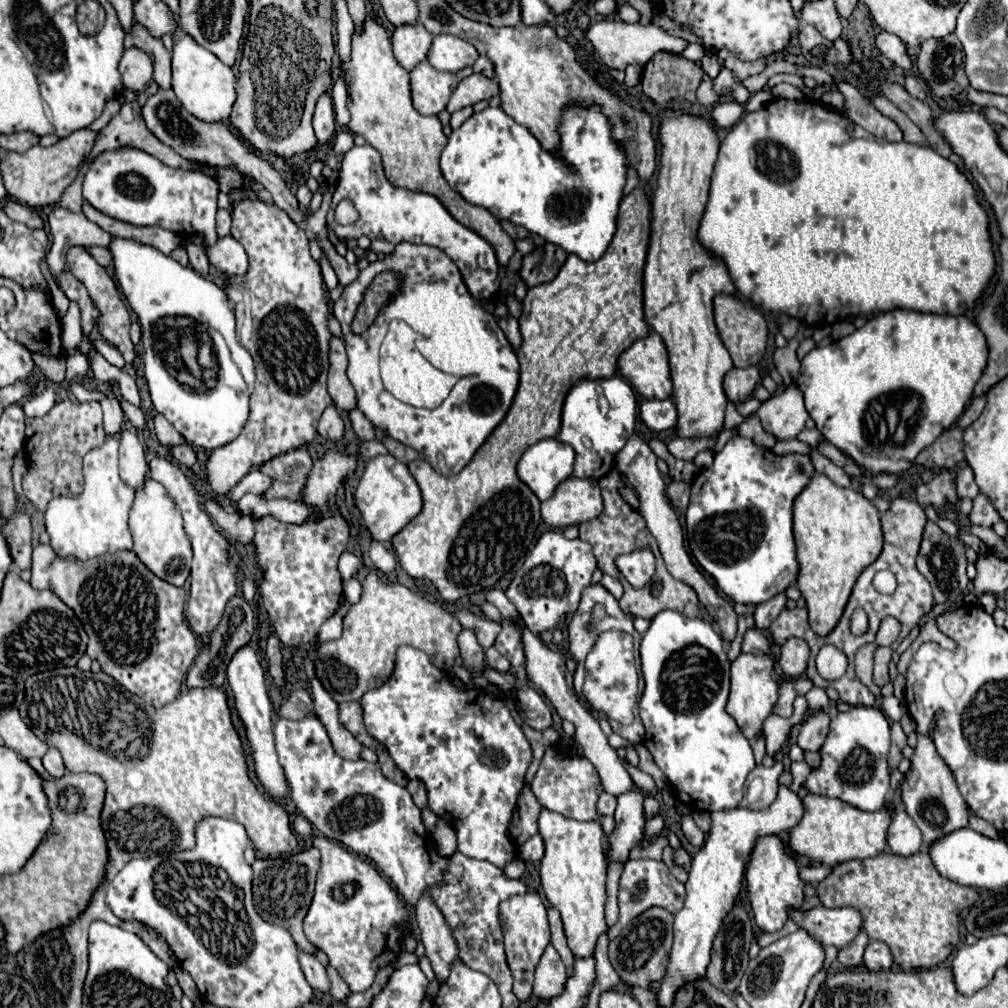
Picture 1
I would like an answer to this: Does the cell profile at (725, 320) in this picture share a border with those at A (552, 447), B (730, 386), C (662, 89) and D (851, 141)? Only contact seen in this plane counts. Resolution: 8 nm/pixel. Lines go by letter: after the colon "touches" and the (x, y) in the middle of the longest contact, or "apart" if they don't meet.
A: apart
B: touches (746, 367)
C: apart
D: touches (750, 303)

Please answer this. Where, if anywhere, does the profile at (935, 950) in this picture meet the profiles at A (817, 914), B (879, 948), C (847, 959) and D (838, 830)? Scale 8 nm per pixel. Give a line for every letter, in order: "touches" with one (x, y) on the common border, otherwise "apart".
A: touches (846, 906)
B: touches (888, 948)
C: touches (866, 933)
D: touches (860, 858)

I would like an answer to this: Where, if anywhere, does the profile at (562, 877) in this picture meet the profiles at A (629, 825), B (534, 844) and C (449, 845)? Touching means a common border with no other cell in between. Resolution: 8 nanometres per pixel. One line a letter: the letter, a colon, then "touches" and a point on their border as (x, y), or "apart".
A: touches (603, 850)
B: touches (543, 846)
C: apart

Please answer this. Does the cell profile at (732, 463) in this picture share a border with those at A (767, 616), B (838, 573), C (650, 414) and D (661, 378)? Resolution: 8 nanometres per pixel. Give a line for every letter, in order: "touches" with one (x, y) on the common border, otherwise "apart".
A: touches (770, 598)
B: touches (792, 525)
C: apart
D: apart

